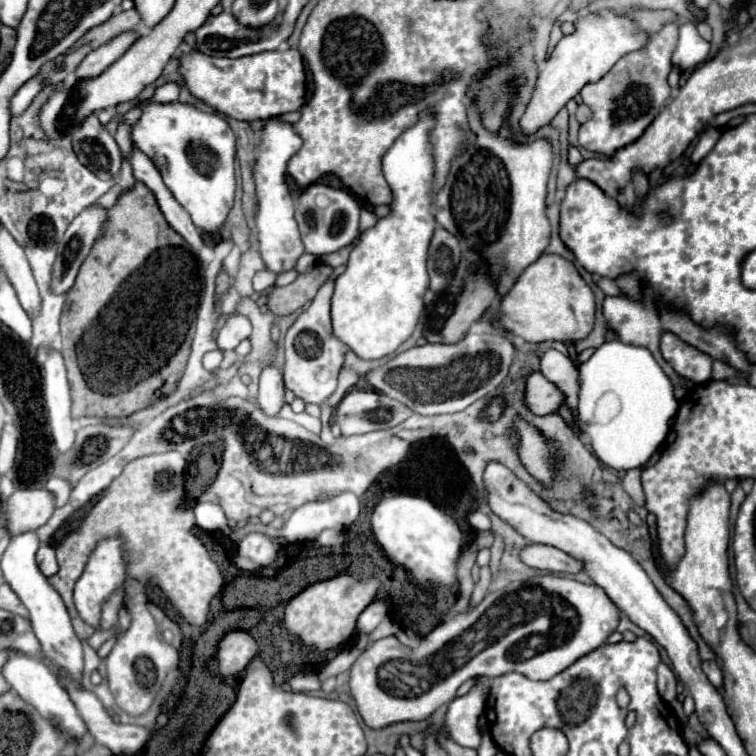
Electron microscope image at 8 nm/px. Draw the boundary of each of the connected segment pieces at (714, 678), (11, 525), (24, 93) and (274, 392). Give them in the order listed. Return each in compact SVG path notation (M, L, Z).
M703 661L703 673L707 675L707 679L711 681L713 687L721 687L721 681L723 681L723 675L721 675L721 667L715 663L715 661Z
M19 489L9 497L9 501L3 501L3 515L7 519L7 529L11 535L39 529L51 519L53 511L55 511L55 495L49 489Z
M39 77L29 79L29 81L13 95L13 99L11 99L11 113L13 113L13 115L23 113L23 111L31 105L31 99L33 99L41 89L43 89L43 79L39 79Z
M275 363L265 365L261 371L261 377L259 377L259 395L257 395L261 411L265 415L275 415L281 409L281 405L285 403L283 395L285 395L283 373L279 371L279 367Z

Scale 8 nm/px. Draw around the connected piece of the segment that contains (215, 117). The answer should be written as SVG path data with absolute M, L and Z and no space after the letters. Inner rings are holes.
M151 99L139 101L135 107L141 109L141 117L131 129L133 147L143 151L163 175L163 183L169 187L173 197L183 205L183 209L191 215L195 227L201 231L215 233L223 225L235 195L235 135L229 123L215 111L203 111L189 103L155 103Z

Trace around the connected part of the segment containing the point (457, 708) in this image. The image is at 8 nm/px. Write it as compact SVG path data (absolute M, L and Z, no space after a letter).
M481 677L479 685L473 685L471 691L463 697L457 697L449 703L449 711L445 715L445 727L451 733L451 739L463 747L479 749L481 745L481 731L479 731L479 717L485 711L485 701L491 691L491 681Z

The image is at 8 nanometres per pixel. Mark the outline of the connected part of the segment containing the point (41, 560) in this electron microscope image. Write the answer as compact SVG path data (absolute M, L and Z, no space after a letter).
M41 545L39 551L37 551L37 563L39 563L39 569L43 571L43 575L51 577L59 571L59 565L57 565L57 559L55 559L55 549L51 545Z

